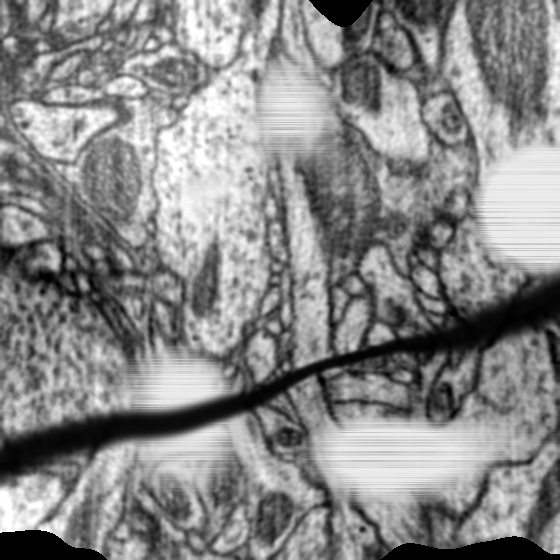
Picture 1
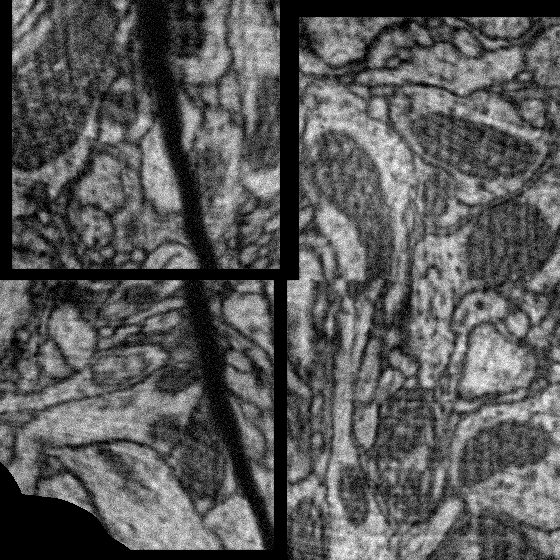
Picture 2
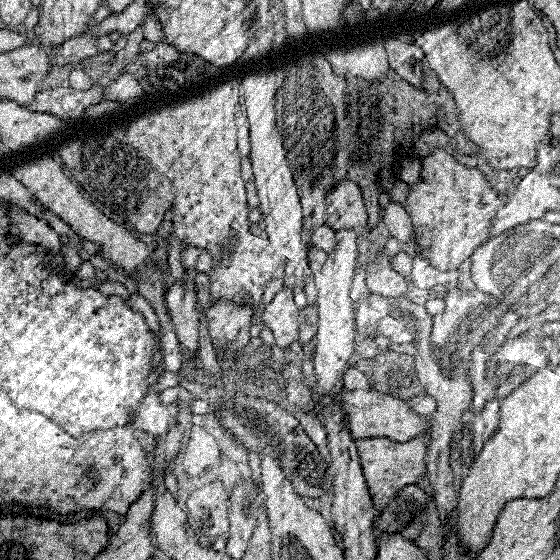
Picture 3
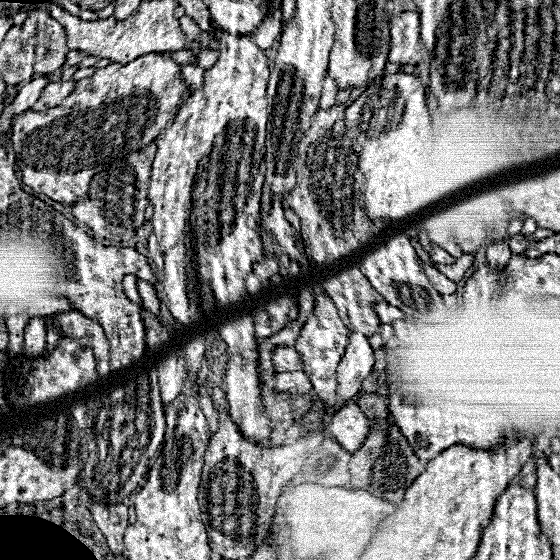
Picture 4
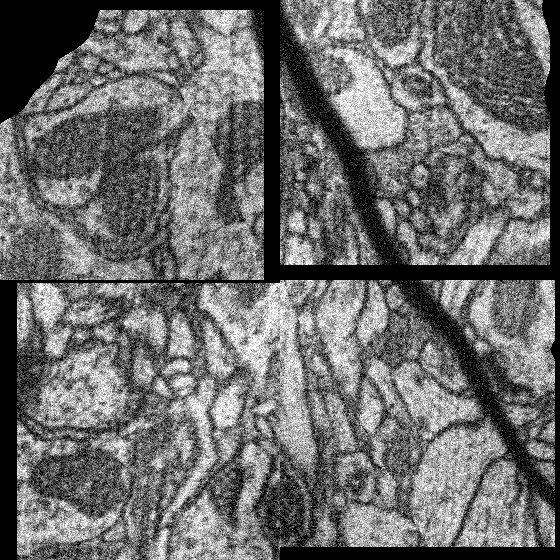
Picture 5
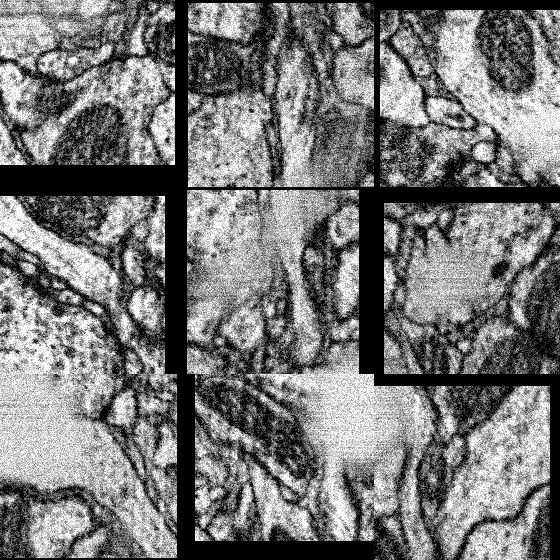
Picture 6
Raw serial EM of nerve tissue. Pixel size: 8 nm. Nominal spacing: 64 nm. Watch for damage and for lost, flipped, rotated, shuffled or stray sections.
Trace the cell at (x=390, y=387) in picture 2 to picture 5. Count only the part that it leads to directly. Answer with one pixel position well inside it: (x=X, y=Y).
(x=183, y=385)

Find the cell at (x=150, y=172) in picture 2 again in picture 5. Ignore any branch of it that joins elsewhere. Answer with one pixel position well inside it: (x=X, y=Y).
(x=342, y=84)

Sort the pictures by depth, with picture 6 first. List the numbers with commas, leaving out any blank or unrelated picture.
6, 3, 1, 5, 4, 2

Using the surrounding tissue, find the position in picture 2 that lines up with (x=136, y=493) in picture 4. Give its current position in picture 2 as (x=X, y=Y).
(x=389, y=526)

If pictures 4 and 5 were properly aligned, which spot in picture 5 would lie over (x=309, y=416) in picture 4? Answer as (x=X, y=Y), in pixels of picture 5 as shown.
(x=346, y=424)

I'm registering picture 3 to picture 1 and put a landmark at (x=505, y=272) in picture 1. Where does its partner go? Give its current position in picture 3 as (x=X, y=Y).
(x=480, y=202)

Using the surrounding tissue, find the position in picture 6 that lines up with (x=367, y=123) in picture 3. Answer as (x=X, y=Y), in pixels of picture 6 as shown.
(x=407, y=166)

